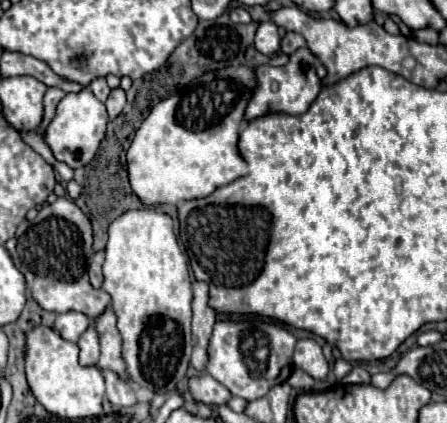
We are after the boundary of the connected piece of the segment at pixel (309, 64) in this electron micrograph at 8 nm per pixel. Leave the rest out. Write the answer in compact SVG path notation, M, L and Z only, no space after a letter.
M301 48L291 54L289 62L285 66L259 66L257 68L257 78L259 78L259 88L253 92L253 98L245 110L245 120L253 120L257 116L263 116L267 112L287 112L287 114L303 114L317 94L321 92L321 78L315 72L315 62L317 56L309 48Z

